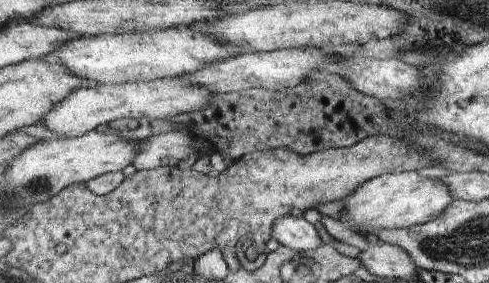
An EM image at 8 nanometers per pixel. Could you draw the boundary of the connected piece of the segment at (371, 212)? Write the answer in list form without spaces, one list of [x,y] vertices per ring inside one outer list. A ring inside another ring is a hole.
[[[402,171],[387,174],[366,184],[344,199],[342,222],[351,228],[373,226],[374,228],[410,228],[433,220],[452,202],[448,188],[432,171],[418,174],[416,171]]]

